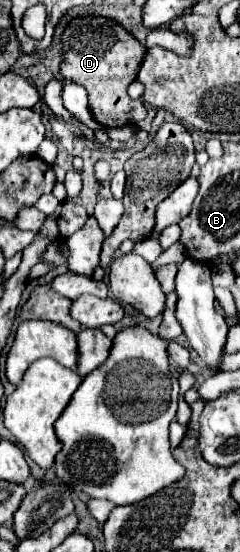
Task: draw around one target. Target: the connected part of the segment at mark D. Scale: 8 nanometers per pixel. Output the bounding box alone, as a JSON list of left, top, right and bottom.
[61,18,147,128]

